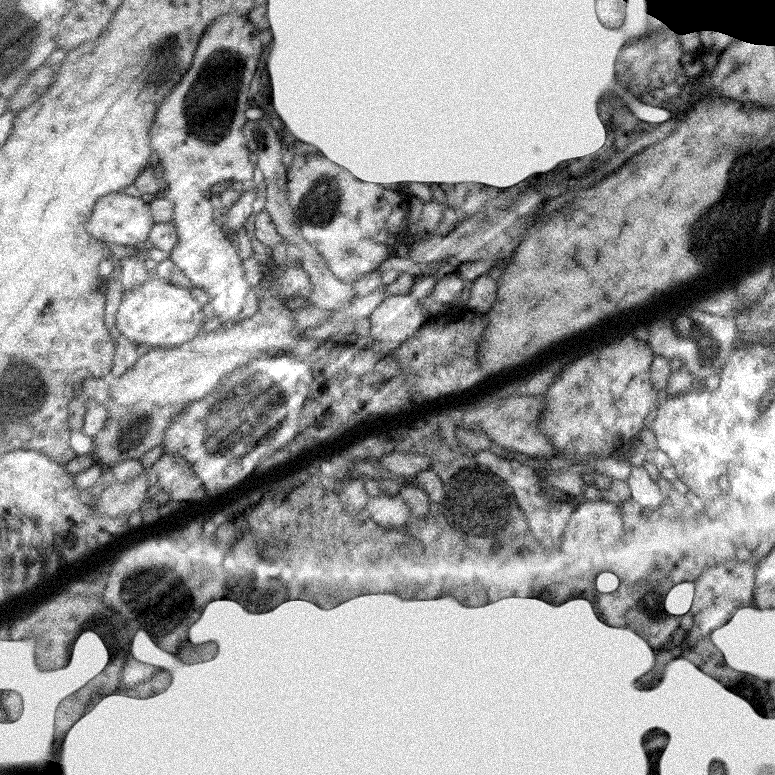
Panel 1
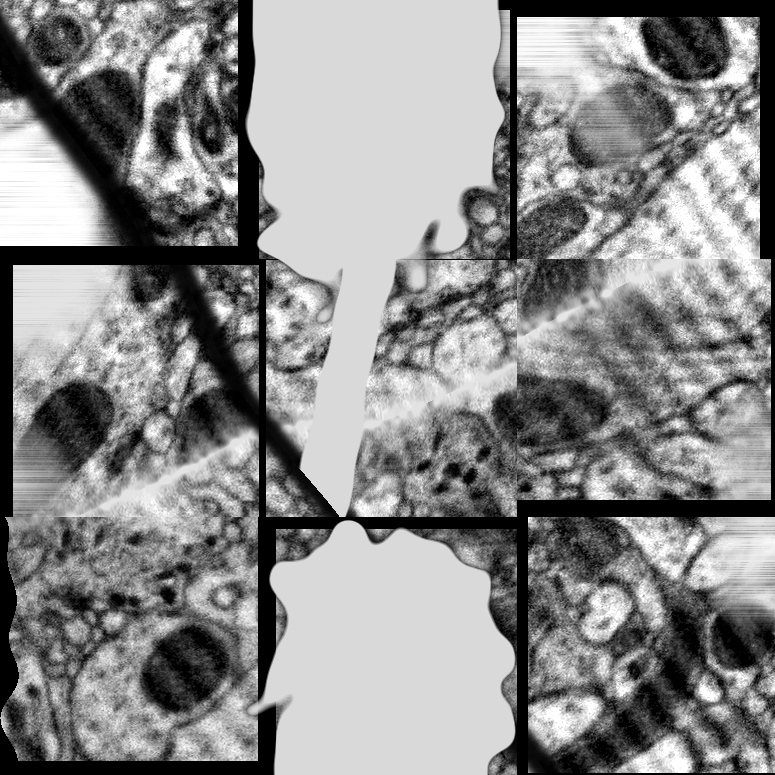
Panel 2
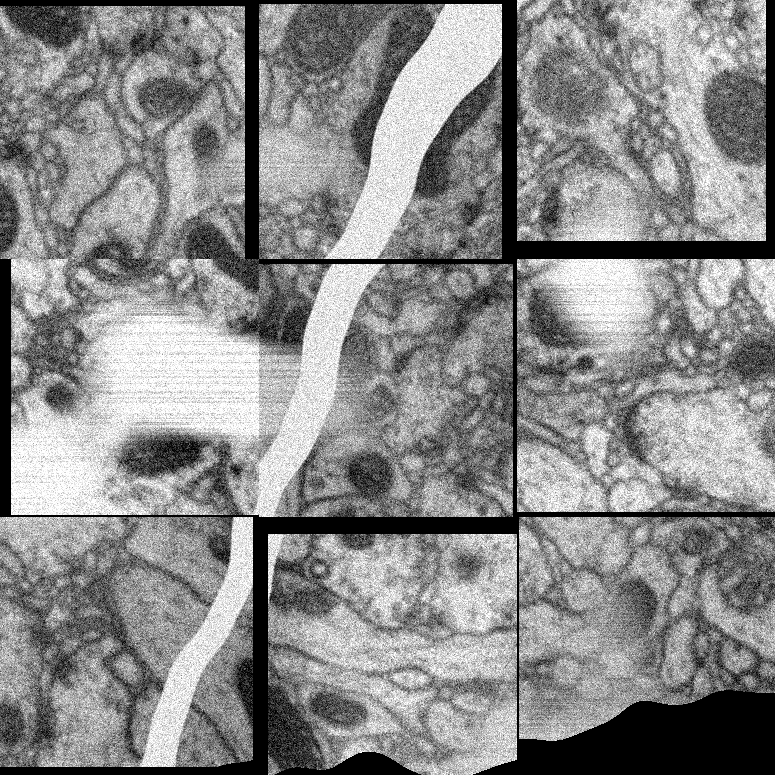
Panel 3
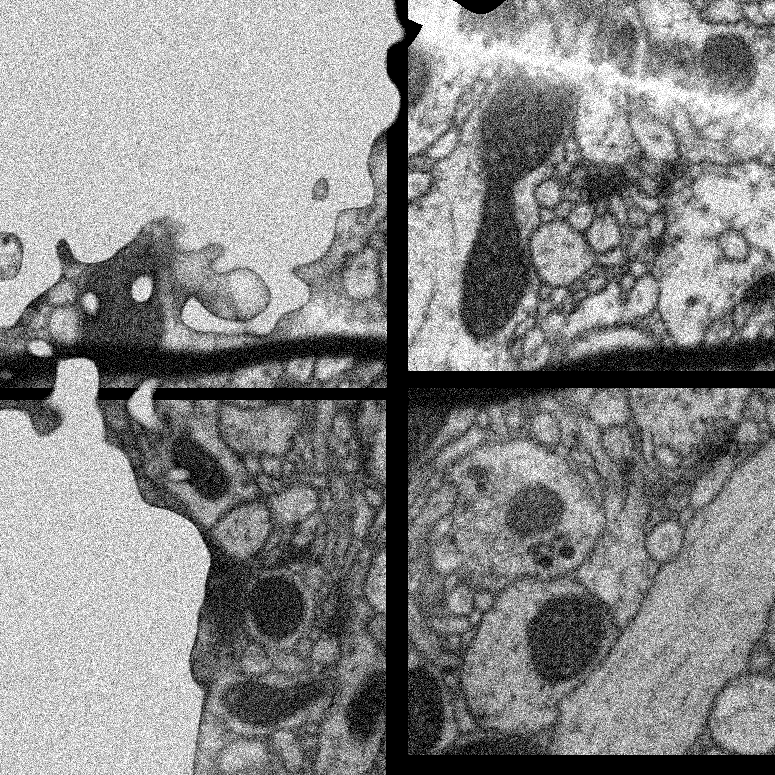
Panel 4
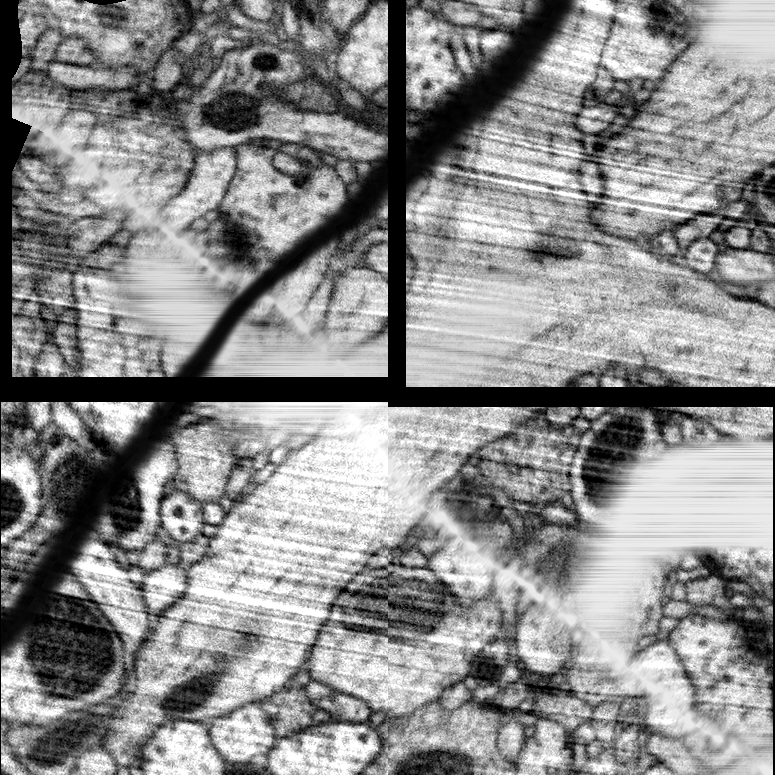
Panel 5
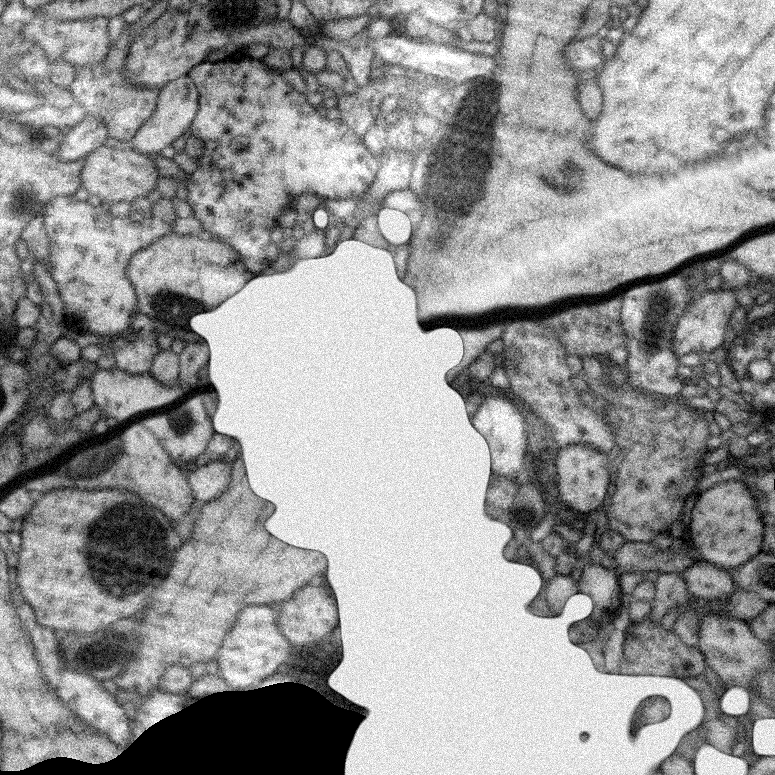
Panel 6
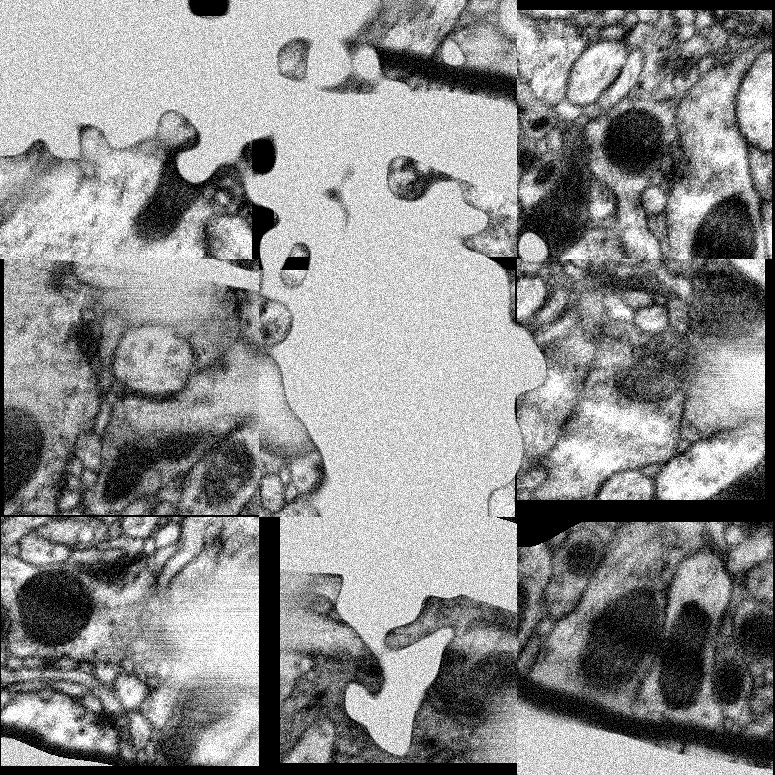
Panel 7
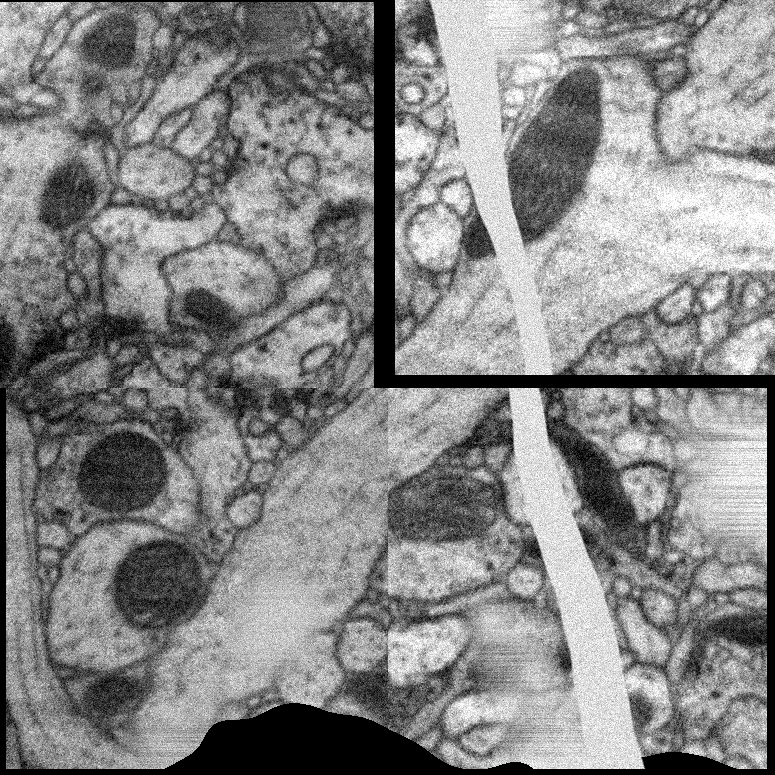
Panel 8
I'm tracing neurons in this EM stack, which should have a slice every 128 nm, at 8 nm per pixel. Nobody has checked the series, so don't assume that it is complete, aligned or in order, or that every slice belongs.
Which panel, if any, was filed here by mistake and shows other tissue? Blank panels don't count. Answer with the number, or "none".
3

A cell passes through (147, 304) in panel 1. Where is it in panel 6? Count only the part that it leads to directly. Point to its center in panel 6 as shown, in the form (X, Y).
(193, 287)

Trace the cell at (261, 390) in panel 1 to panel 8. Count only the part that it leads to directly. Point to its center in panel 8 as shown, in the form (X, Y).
(276, 359)

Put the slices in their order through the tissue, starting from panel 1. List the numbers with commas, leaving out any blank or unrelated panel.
1, 7, 2, 4, 8, 6, 5

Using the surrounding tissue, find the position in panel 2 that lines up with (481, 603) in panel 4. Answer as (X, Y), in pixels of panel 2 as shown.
(98, 626)

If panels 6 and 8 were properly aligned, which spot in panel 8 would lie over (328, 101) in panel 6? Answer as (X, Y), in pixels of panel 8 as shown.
(361, 110)

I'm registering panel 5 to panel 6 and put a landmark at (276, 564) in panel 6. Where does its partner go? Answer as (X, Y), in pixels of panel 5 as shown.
(224, 683)

